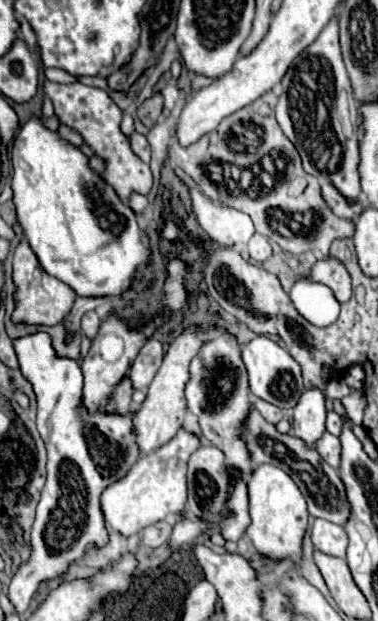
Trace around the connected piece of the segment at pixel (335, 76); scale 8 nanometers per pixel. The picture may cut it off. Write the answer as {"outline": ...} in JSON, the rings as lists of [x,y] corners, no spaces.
{"outline":[[[333,18],[319,34],[319,38],[293,60],[281,86],[283,92],[279,96],[275,116],[283,134],[293,142],[295,150],[299,152],[303,170],[307,174],[327,174],[331,184],[347,202],[357,202],[357,198],[361,196],[357,174],[359,132],[355,128],[357,98],[353,94],[341,58],[337,18]]]}

